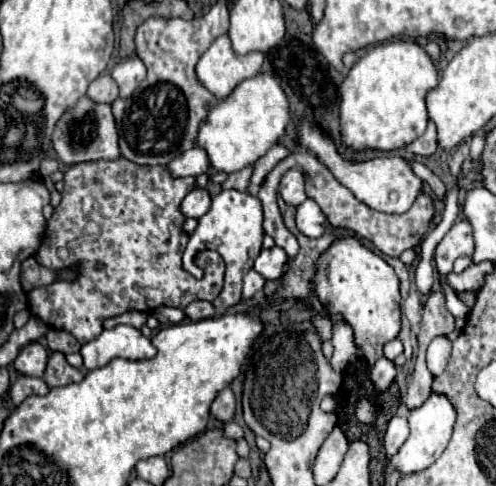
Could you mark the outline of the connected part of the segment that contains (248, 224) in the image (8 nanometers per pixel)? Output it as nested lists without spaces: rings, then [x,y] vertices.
[[[221,189],[213,199],[211,199],[211,209],[197,219],[195,231],[189,235],[189,243],[183,253],[183,269],[189,271],[193,277],[201,279],[203,269],[199,269],[193,263],[193,257],[199,251],[211,249],[217,251],[223,261],[225,261],[225,285],[219,297],[213,301],[217,313],[225,313],[229,307],[237,305],[241,301],[241,285],[245,273],[253,267],[255,257],[261,253],[261,243],[263,243],[263,211],[261,211],[261,201],[255,195],[241,193],[237,189]]]

